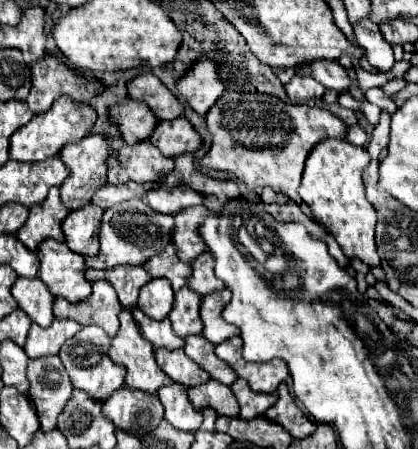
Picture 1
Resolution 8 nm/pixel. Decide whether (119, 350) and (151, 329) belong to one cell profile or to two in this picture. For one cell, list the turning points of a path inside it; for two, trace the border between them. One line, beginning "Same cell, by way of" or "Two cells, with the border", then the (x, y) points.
Two cells, with the border (131, 310), (141, 334), (152, 343), (155, 350)

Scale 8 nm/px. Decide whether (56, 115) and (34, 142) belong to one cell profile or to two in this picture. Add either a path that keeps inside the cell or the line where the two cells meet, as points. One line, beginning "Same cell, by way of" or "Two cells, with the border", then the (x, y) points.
Same cell, by way of (52, 138)

